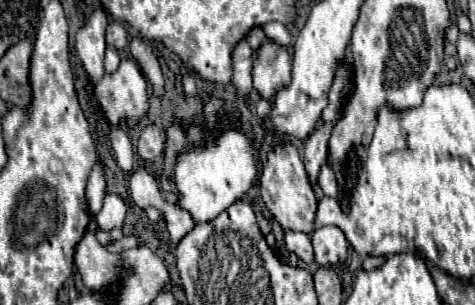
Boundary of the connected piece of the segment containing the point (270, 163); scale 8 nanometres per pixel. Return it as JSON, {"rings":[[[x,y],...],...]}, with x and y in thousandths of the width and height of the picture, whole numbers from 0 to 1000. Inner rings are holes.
{"rings":[[[583,472],[554,531],[554,557],[545,577],[549,610],[549,656],[558,682],[583,715],[596,754],[621,754],[638,767],[659,767],[659,728],[667,695],[667,649],[651,603],[638,525],[617,472]]]}

